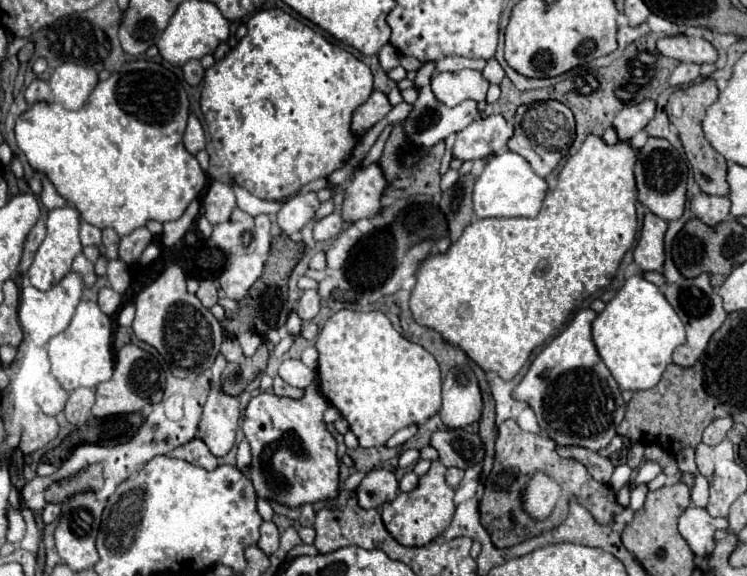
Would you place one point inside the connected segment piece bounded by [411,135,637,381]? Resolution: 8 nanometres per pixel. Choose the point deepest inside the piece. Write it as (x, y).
(508, 285)

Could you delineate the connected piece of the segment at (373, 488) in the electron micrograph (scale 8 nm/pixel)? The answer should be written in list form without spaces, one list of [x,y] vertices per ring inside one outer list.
[[[373,469],[365,475],[357,489],[357,499],[363,509],[381,507],[393,501],[399,493],[399,483],[389,469]]]

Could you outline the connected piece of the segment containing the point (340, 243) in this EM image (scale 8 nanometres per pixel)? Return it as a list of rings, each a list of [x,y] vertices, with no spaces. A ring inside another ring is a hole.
[[[355,225],[347,227],[327,249],[327,267],[329,269],[341,269],[343,263],[347,261],[349,253],[351,253],[351,249],[355,247],[355,243],[359,239],[361,239],[361,231]]]

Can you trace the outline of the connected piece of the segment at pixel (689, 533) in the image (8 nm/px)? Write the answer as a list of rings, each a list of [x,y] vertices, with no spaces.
[[[693,505],[679,519],[679,533],[689,543],[693,553],[703,559],[709,559],[715,549],[715,539],[713,539],[715,531],[727,527],[729,527],[727,519],[715,519],[705,509]]]

